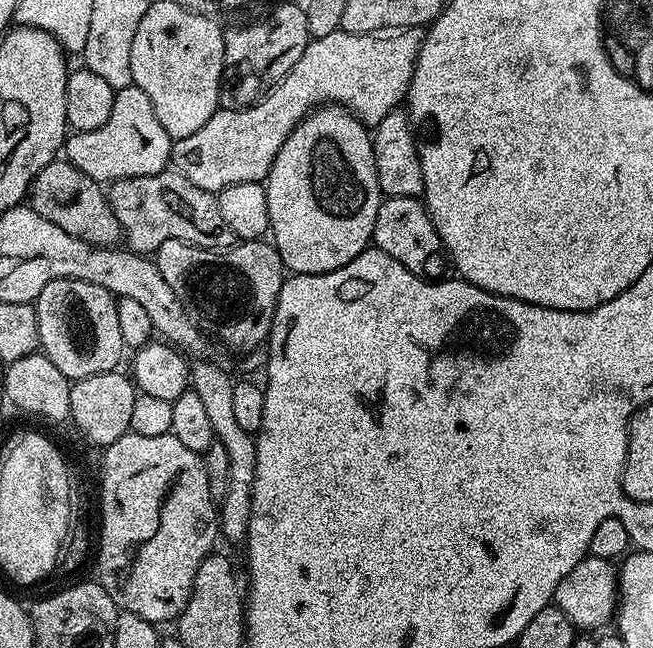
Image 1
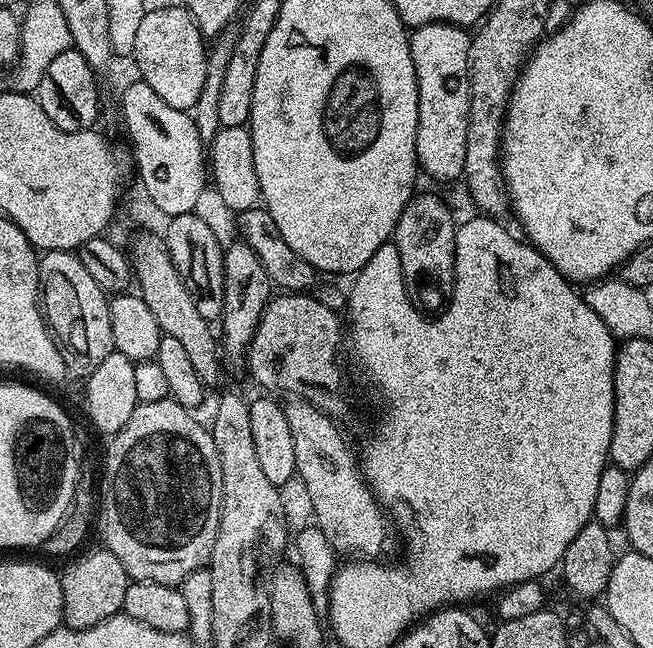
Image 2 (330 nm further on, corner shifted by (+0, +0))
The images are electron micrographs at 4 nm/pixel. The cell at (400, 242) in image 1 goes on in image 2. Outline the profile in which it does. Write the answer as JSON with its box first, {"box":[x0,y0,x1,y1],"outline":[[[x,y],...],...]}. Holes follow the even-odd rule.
{"box":[394,195,456,314],"outline":[[[413,195],[396,223],[394,243],[402,266],[404,289],[412,307],[425,314],[436,314],[447,305],[456,278],[456,230],[452,212],[436,196]]]}

